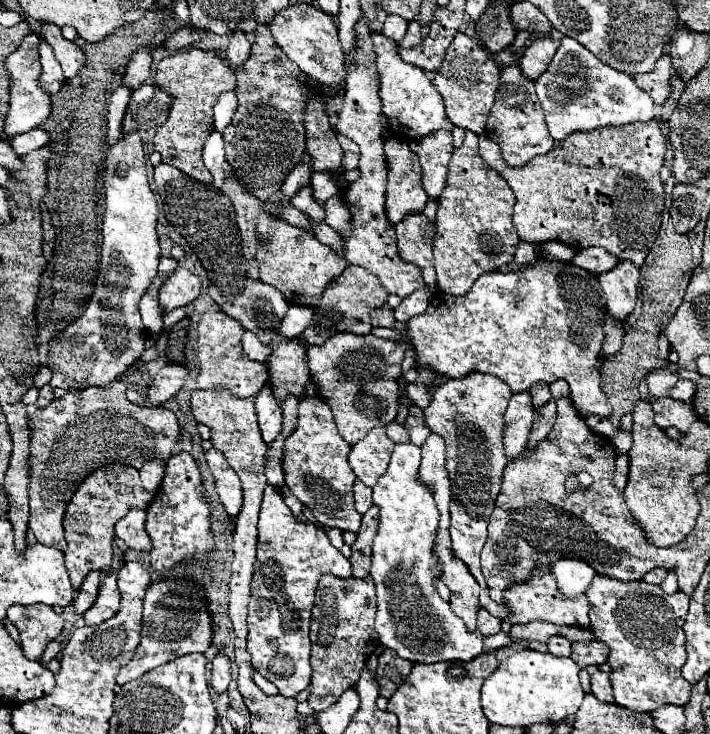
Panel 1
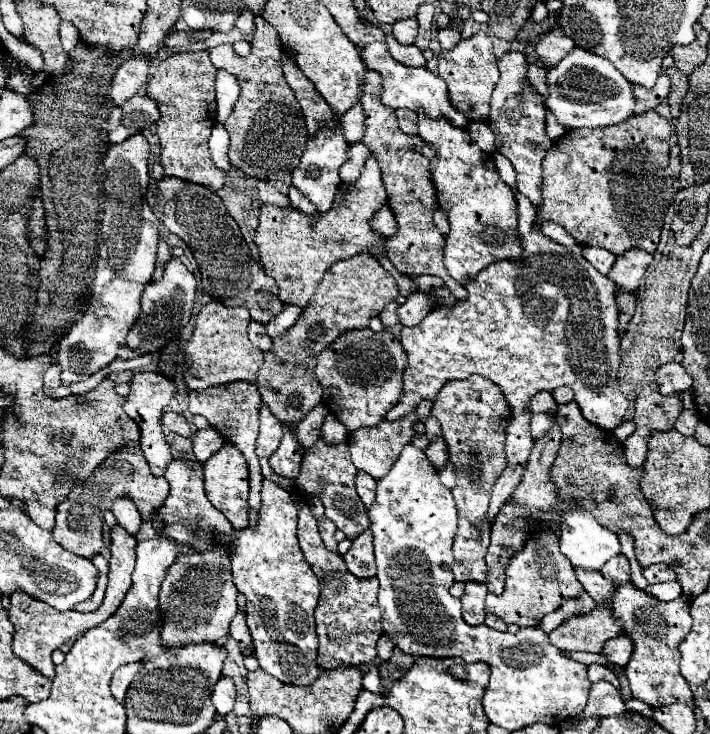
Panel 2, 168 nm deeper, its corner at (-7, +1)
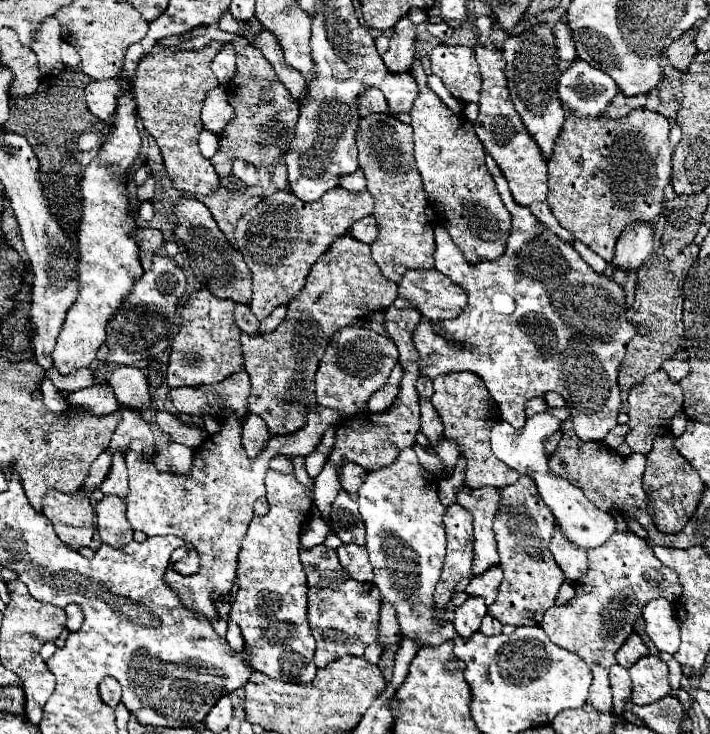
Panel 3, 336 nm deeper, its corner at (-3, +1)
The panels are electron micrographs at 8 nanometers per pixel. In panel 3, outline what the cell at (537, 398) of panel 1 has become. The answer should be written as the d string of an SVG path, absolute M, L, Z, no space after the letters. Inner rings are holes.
M536 397L536 399L530 399L526 403L526 417L532 417L536 413L542 413L542 411L548 411L548 405L544 403L542 397Z

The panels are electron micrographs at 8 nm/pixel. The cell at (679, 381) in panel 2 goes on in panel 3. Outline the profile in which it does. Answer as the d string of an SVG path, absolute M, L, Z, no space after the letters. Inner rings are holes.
M668 359L668 361L662 365L662 369L664 369L664 371L670 375L670 379L676 381L676 383L690 373L688 361L678 361L678 359Z

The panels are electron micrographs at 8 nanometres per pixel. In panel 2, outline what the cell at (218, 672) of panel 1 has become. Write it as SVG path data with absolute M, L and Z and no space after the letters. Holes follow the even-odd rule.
M220 677L212 691L212 703L216 707L216 713L218 715L230 713L234 709L234 699L236 699L234 681L230 677Z

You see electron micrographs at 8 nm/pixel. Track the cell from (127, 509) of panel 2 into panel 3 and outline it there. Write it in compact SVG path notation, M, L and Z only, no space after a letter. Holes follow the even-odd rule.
M116 451L112 455L110 473L104 477L100 489L102 489L102 493L112 493L112 495L124 495L126 497L126 493L128 493L128 471L126 471L126 463L124 463L122 453Z

